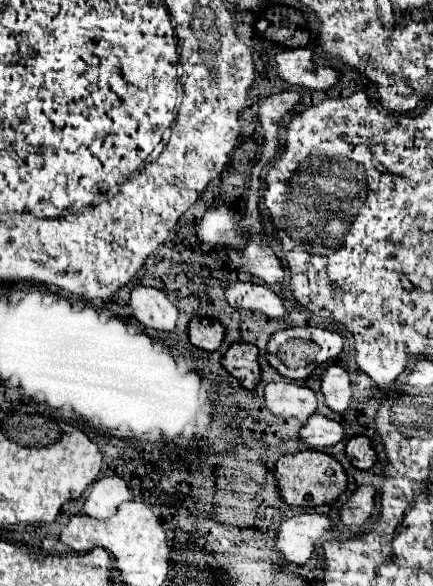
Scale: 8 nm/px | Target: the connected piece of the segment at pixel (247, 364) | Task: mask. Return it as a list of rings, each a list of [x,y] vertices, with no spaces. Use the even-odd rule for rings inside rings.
[[[236,342],[232,344],[220,364],[228,370],[230,376],[234,376],[240,386],[252,390],[256,382],[260,380],[260,366],[258,366],[258,348],[248,342]]]

